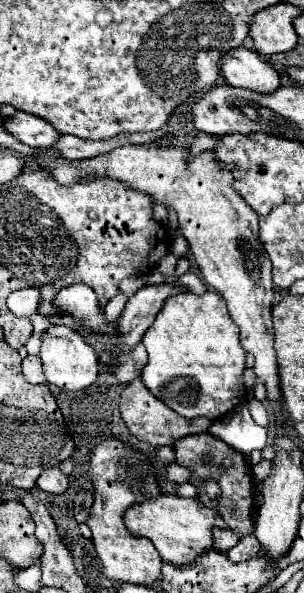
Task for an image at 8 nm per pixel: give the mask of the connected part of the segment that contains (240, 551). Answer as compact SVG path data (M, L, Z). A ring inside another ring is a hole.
M251 534L251 536L241 538L239 544L233 546L231 550L227 550L225 554L233 564L241 564L241 562L247 562L247 560L255 558L259 552L261 552L261 548L257 546L257 538L253 538L253 534Z

